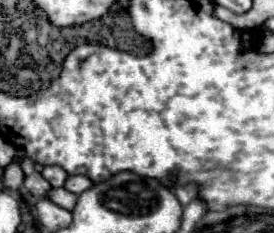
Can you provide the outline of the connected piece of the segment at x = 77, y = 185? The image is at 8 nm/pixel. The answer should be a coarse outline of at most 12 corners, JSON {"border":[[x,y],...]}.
{"border":[[74,175],[66,179],[64,187],[80,195],[92,181],[84,175]]}

